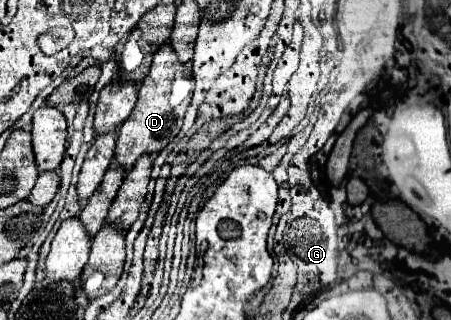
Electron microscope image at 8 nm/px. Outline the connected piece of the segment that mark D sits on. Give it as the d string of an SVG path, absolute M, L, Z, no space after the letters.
M165 43L159 47L159 51L153 57L149 75L141 81L139 85L139 95L137 95L137 105L131 113L131 117L121 125L119 129L119 137L115 143L115 163L121 163L121 167L125 167L125 171L129 171L133 167L133 163L147 153L159 153L167 147L167 143L181 131L181 123L183 123L183 115L187 105L191 103L191 93L185 93L185 103L183 107L173 109L169 105L169 97L173 91L173 81L175 77L185 71L185 67L179 63L177 55L173 53L171 45Z

